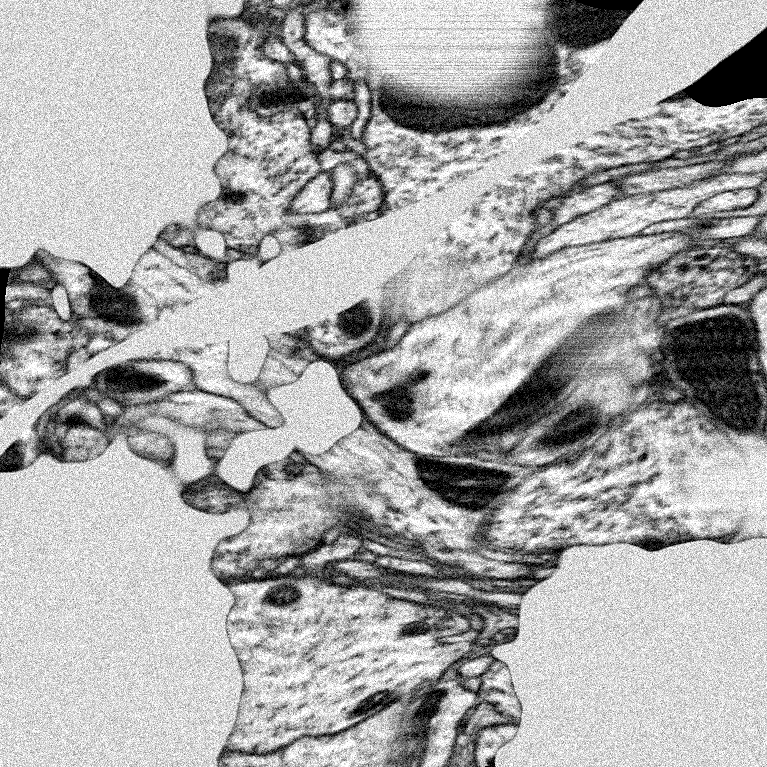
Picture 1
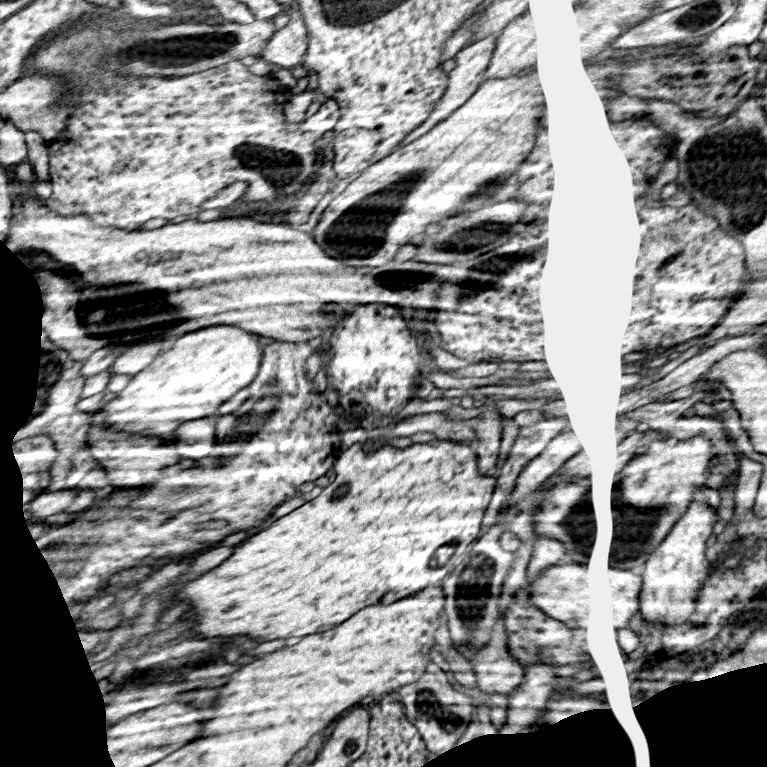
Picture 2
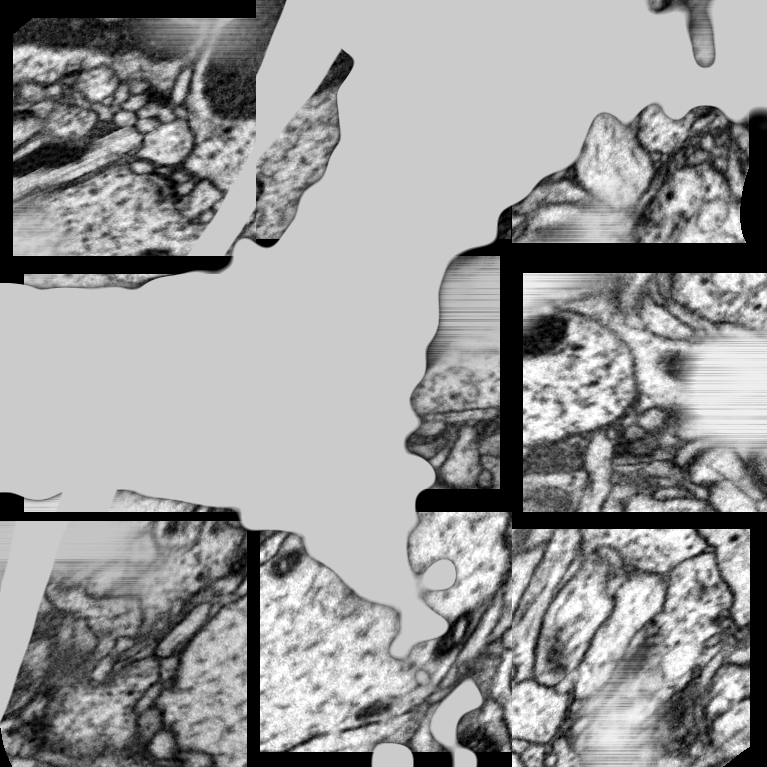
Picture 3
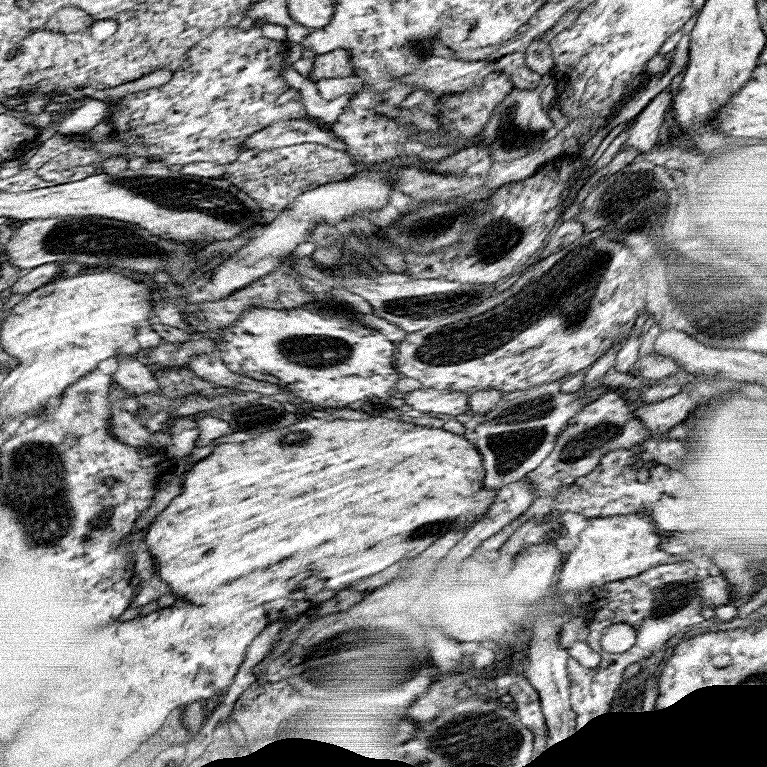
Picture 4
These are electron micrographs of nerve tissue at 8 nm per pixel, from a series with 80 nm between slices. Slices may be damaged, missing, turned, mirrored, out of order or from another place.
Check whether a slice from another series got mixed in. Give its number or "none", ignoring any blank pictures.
none

